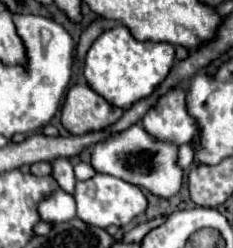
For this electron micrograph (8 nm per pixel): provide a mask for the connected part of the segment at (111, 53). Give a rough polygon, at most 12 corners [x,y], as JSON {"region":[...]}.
{"region":[[125,26],[87,52],[85,78],[127,110],[167,78],[175,46]]}

